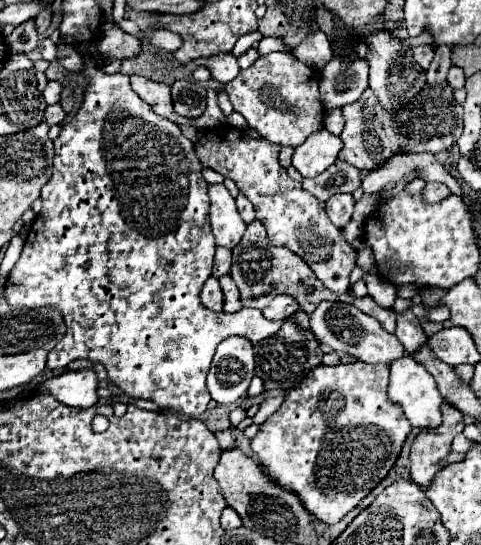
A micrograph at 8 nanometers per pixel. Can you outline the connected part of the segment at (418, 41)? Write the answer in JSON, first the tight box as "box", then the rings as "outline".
{"box":[400,31,433,48],"outline":[[[424,31],[417,37],[413,37],[413,38],[410,37],[406,40],[400,40],[400,42],[402,42],[402,44],[406,44],[407,46],[413,48],[415,46],[419,46],[422,44],[431,45],[433,43],[433,38],[429,31]]]}

